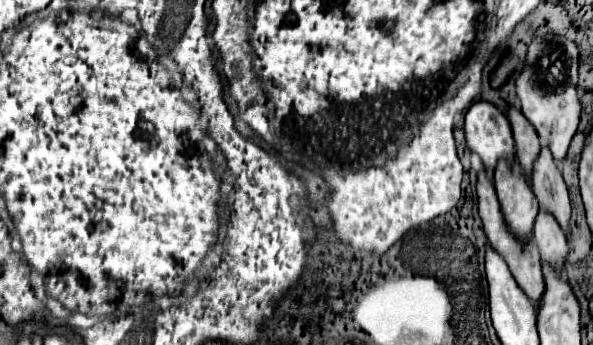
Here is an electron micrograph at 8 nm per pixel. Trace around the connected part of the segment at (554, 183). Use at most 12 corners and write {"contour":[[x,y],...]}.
{"contour":[[547,147],[533,167],[533,193],[569,235],[571,201]]}

